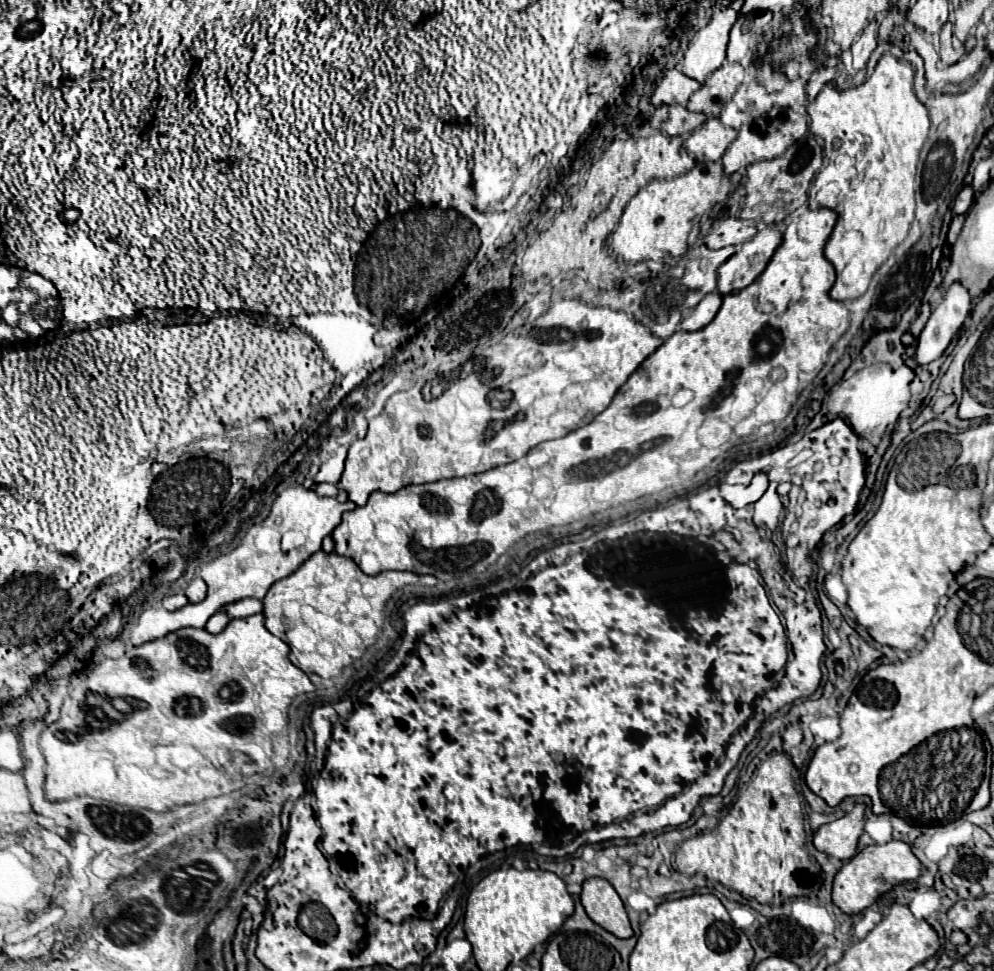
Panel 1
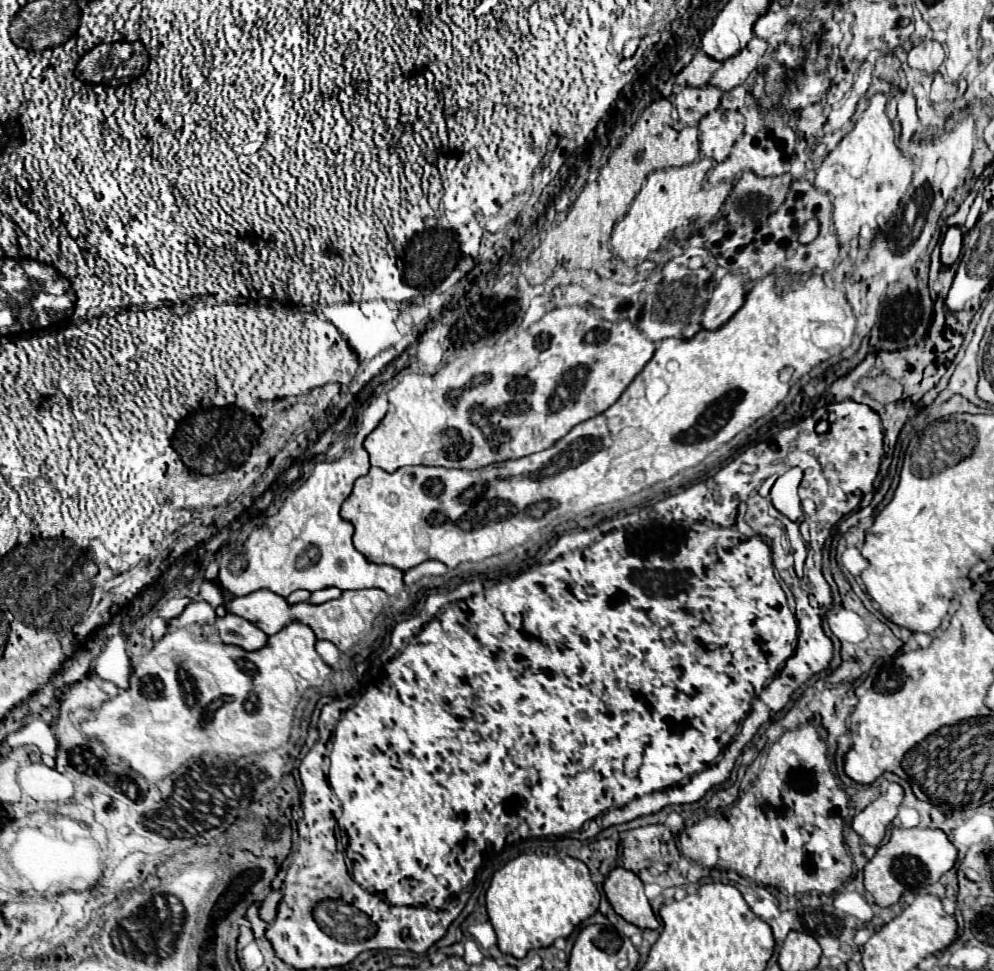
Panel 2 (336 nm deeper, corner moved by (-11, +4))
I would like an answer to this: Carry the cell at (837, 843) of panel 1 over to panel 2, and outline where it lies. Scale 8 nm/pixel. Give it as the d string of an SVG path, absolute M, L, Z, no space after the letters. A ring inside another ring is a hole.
M891 784L885 794L881 794L875 802L871 802L865 810L861 810L853 818L853 830L871 846L879 846L887 826L897 816L899 804L903 800L905 792L899 784Z

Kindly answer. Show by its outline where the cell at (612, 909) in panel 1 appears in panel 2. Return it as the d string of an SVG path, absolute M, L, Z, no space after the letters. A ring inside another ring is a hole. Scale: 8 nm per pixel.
M615 868L607 876L603 890L613 910L639 928L657 928L659 922L643 892L641 878L625 868Z

